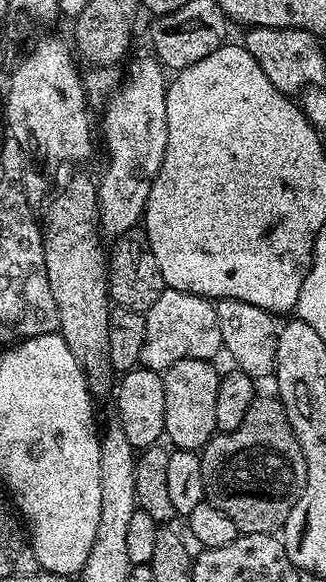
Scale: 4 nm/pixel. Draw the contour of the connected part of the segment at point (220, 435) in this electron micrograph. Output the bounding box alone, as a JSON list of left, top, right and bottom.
[200,395,306,534]

